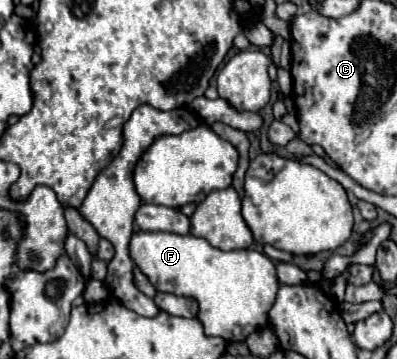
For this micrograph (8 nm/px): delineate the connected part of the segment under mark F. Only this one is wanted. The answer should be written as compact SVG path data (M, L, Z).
M141 230L131 236L129 254L157 292L189 296L199 302L197 318L203 322L207 336L221 336L227 342L245 342L251 332L267 324L279 280L273 260L265 254L253 248L225 252L193 234L181 236Z

